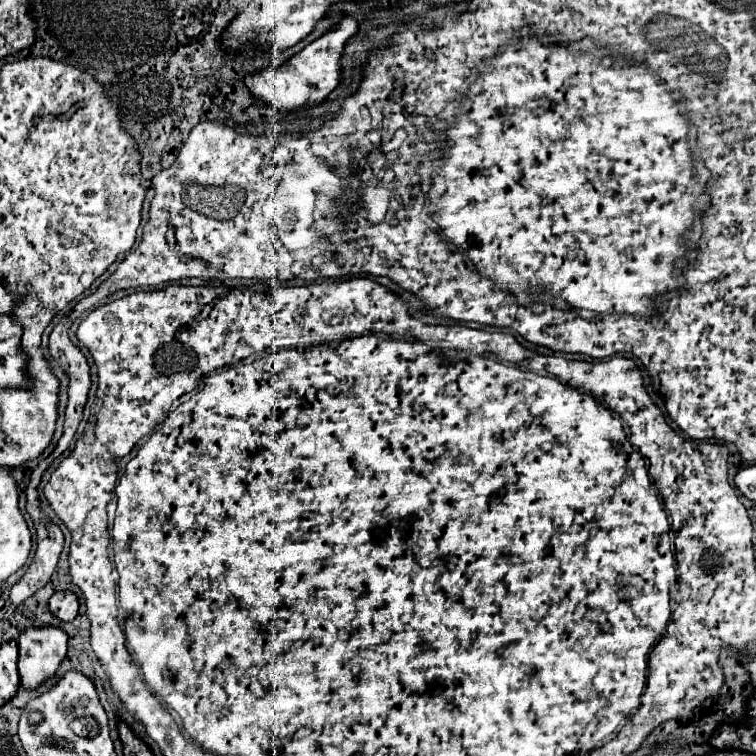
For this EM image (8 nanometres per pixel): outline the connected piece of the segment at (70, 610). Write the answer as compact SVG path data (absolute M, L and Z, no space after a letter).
M71 591L65 593L55 593L49 599L49 609L59 621L73 621L79 611L79 601Z

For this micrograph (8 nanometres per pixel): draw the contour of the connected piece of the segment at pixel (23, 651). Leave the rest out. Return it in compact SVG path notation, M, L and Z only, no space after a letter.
M57 627L25 629L17 643L19 675L25 689L37 689L51 679L67 655L67 635Z

